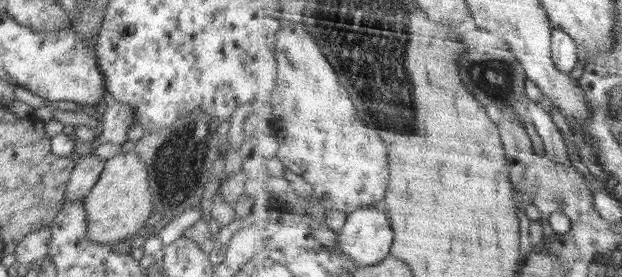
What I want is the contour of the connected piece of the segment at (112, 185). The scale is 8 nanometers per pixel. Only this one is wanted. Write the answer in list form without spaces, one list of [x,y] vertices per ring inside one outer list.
[[[133,150],[105,161],[99,180],[83,200],[90,240],[109,245],[132,240],[133,235],[147,223],[152,214],[153,202],[148,179],[146,165]]]

